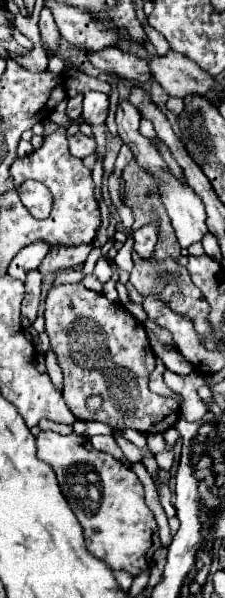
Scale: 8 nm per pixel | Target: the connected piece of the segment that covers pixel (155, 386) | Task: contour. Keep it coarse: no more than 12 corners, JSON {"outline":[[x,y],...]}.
{"outline":[[156,360],[156,368],[150,374],[148,388],[160,396],[174,396],[182,402],[180,394],[164,384],[162,360]]}

